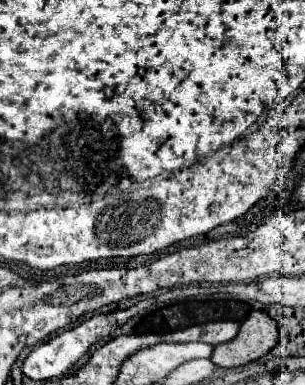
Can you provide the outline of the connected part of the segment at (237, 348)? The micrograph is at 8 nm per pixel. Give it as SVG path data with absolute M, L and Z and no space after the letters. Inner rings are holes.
M252 311L238 335L214 347L212 363L218 367L240 367L250 361L260 359L278 343L278 327L276 321L266 311Z

